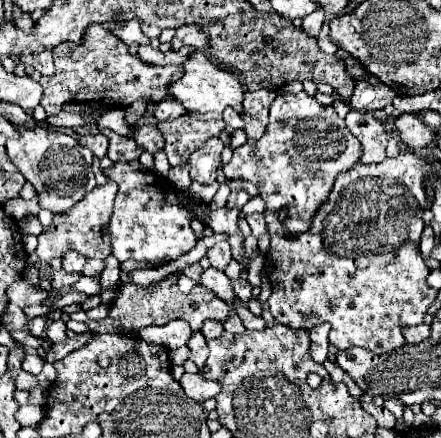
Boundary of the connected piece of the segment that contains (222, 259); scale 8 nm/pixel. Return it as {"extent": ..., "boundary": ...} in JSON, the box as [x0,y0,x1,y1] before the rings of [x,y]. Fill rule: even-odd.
{"extent":[206,241,232,269],"boundary":[[[218,241],[212,249],[208,249],[206,255],[210,259],[210,265],[216,269],[226,269],[226,265],[232,261],[232,253],[226,241]]]}

